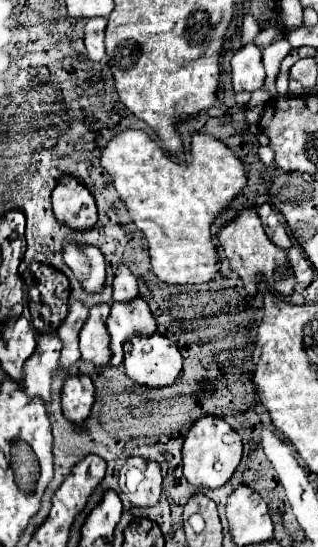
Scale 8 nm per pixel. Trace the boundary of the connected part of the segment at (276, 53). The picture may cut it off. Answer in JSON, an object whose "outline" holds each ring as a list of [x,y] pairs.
{"outline":[[[279,41],[277,45],[273,45],[271,49],[265,49],[265,69],[267,69],[267,83],[265,89],[275,97],[275,79],[279,75],[279,63],[281,59],[291,51],[291,47],[287,45],[287,41]]]}

